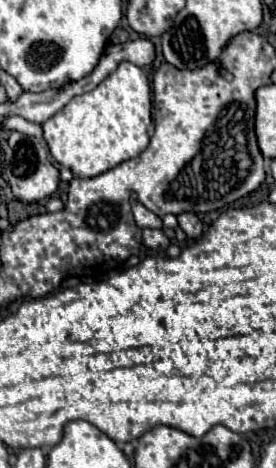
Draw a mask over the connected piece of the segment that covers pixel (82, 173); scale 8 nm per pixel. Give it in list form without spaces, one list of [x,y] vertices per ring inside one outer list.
[[[122,62],[112,74],[108,74],[92,92],[74,96],[50,122],[44,122],[44,140],[48,142],[50,154],[64,168],[72,170],[74,176],[94,178],[126,160],[136,158],[148,146],[148,128],[152,124],[152,98],[148,76],[142,68],[132,62]]]

